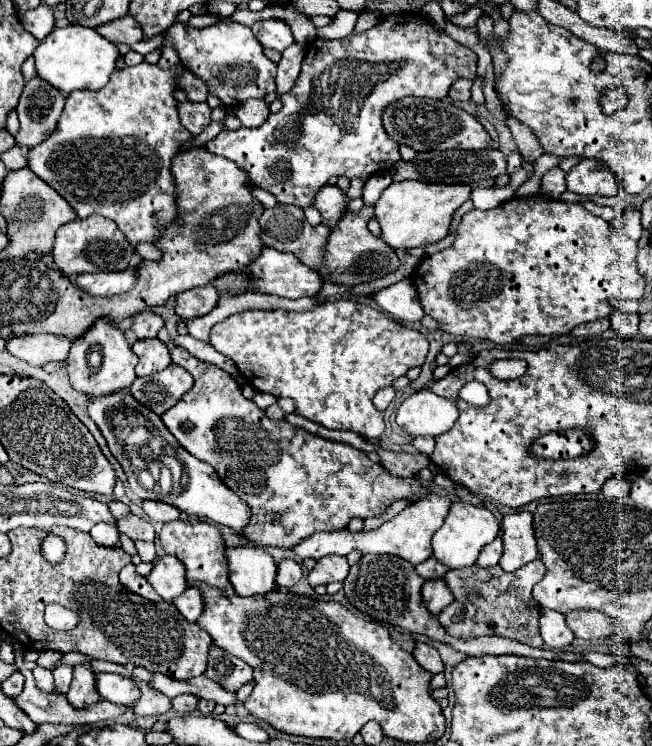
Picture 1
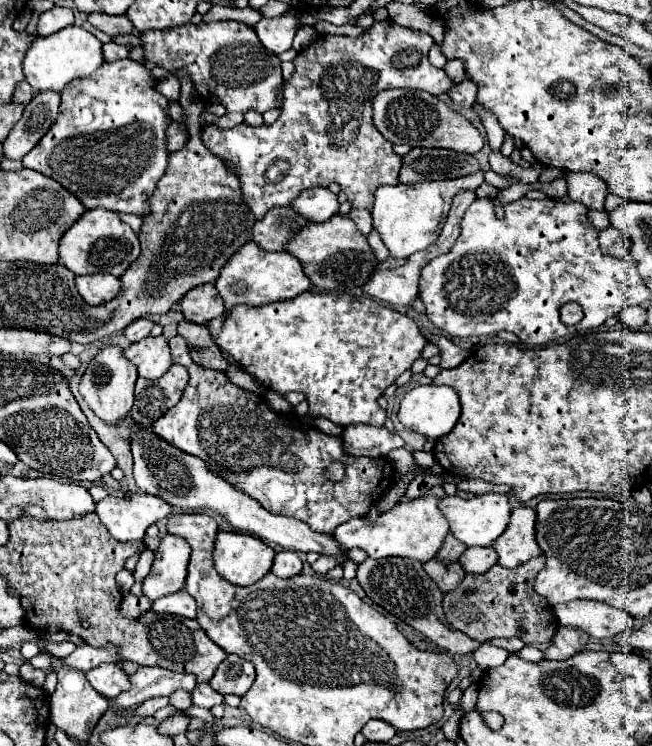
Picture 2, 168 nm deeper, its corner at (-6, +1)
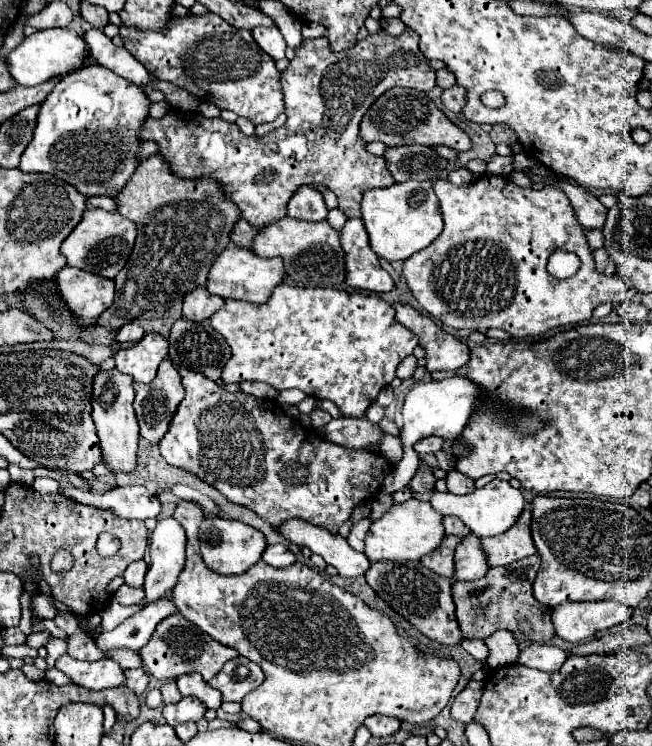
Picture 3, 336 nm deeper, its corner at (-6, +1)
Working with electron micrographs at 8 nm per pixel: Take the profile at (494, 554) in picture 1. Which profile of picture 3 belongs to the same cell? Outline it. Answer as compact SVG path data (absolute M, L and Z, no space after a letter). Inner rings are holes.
M474 533L466 535L460 541L454 559L456 559L456 569L454 569L456 581L476 581L484 577L488 571L486 555L480 549L480 539Z

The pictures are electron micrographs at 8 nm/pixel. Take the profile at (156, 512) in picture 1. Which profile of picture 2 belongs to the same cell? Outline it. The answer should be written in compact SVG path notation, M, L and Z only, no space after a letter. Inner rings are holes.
M138 493L132 499L120 495L108 495L104 501L96 503L96 515L110 535L118 541L140 541L146 535L146 527L166 519L172 507L160 497Z

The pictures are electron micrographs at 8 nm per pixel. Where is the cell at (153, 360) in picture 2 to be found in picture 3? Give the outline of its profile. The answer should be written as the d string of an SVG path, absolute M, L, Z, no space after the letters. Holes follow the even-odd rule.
M146 333L136 345L120 349L114 355L116 369L130 375L134 381L150 383L158 365L168 357L168 341L158 333Z

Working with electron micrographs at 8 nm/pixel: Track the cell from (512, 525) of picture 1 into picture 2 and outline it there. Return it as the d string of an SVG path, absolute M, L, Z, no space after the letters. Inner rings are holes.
M516 507L502 537L492 545L498 551L498 565L514 569L532 557L542 555L536 543L536 511L530 507Z

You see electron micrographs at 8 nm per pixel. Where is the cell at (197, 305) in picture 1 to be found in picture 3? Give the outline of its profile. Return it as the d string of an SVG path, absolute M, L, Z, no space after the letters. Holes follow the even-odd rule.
M196 287L196 291L190 291L184 299L184 317L202 323L210 319L222 305L224 305L222 297L208 293L206 287Z

